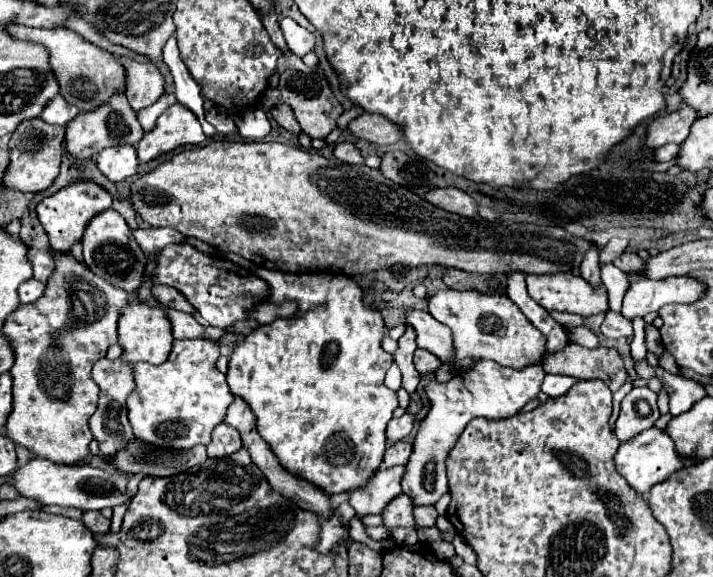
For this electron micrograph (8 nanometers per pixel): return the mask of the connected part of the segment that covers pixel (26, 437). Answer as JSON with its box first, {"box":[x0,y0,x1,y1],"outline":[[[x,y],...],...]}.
{"box":[5,254,131,474],"outline":[[[71,254],[53,256],[55,272],[47,282],[45,294],[33,304],[21,304],[5,320],[5,334],[15,350],[15,364],[9,370],[13,376],[13,410],[7,418],[5,430],[7,436],[25,446],[31,454],[47,458],[53,462],[73,464],[85,460],[97,468],[103,468],[111,474],[123,474],[109,466],[103,456],[91,456],[89,442],[93,434],[89,430],[89,418],[97,410],[97,384],[91,378],[91,366],[95,360],[103,358],[107,348],[117,342],[117,318],[119,310],[131,302],[129,294],[121,288],[111,286],[103,278],[97,278],[87,266],[77,262]]]}

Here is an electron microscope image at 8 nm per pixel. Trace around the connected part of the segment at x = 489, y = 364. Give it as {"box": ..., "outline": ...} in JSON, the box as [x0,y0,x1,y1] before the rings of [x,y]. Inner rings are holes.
{"box":[403,360,545,506],"outline":[[[477,360],[471,370],[457,372],[447,382],[431,380],[425,386],[425,394],[431,402],[427,416],[419,422],[417,436],[413,440],[413,454],[405,466],[403,474],[403,492],[411,496],[415,506],[435,504],[447,492],[447,474],[445,462],[449,450],[455,446],[457,438],[473,418],[505,420],[515,416],[529,400],[537,398],[541,392],[545,372],[541,364],[525,366],[521,370],[503,368],[493,360]]]}

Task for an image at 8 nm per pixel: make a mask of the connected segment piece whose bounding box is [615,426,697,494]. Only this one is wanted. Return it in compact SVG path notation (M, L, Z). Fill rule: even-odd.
M655 426L649 430L643 430L629 442L623 442L615 454L617 472L629 482L631 488L635 488L641 494L647 494L655 484L667 480L673 472L677 472L681 468L695 466L695 464L697 464L695 458L685 458L685 456L677 454L673 438L669 438L669 434L665 430L659 430Z

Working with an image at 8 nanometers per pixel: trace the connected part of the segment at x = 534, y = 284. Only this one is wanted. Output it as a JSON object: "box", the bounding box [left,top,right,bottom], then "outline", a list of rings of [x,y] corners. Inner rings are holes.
{"box":[525,272,609,316],"outline":[[[573,272],[541,274],[541,276],[539,274],[527,274],[525,282],[527,282],[529,296],[549,312],[559,310],[559,312],[575,312],[575,314],[581,314],[581,316],[593,316],[593,314],[609,310],[605,286],[593,288],[589,282],[585,282],[581,276],[577,276]]]}

